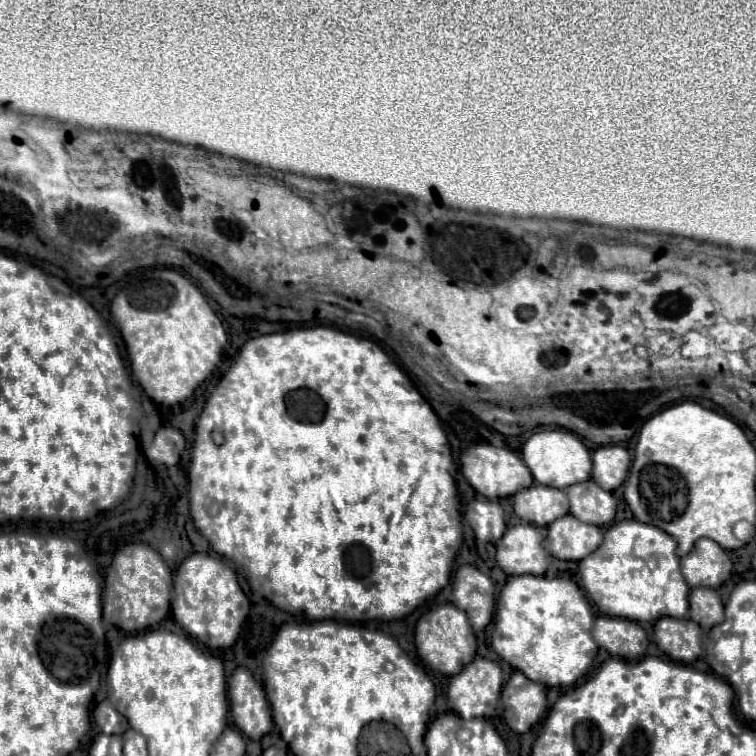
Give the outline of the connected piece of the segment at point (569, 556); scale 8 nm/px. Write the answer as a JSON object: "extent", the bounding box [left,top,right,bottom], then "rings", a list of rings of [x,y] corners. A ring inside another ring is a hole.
{"extent":[548,515,602,561],"rings":[[[564,515],[548,525],[548,551],[564,561],[580,561],[602,543],[602,531],[596,525]]]}

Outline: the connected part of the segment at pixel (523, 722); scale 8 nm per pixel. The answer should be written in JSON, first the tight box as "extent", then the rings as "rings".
{"extent":[502,671,546,733],"rings":[[[514,671],[502,689],[504,719],[516,733],[526,733],[546,711],[546,687]]]}

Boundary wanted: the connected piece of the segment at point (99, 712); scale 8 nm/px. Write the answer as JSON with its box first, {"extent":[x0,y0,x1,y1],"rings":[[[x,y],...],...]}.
{"extent":[94,701,128,735],"rings":[[[102,701],[94,709],[94,721],[106,735],[122,735],[128,729],[128,721],[108,701]]]}

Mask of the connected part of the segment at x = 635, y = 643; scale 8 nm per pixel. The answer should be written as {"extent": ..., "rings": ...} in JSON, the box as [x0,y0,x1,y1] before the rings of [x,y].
{"extent":[592,617,648,661],"rings":[[[598,617],[592,627],[592,637],[612,657],[628,661],[642,657],[648,647],[646,631],[636,621],[618,617]]]}

